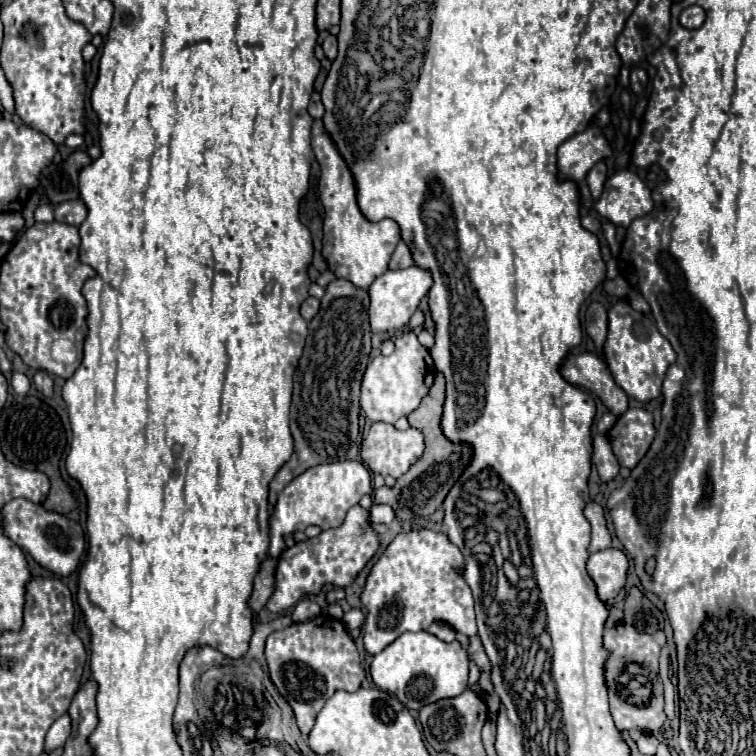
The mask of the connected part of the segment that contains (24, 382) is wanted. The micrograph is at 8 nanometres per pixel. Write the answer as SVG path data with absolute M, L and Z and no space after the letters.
M14 373L12 379L10 379L10 385L12 385L12 389L14 389L18 395L26 395L26 393L28 393L28 387L30 387L30 381L28 381L26 375Z

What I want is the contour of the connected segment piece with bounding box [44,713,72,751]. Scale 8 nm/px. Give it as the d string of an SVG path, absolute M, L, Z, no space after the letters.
M64 713L60 719L56 719L46 735L46 751L54 751L56 747L62 747L72 733L72 721L68 719L68 713Z

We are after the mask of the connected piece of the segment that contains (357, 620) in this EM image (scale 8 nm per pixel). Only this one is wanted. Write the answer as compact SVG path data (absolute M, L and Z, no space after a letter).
M350 609L346 615L344 615L344 625L348 627L348 629L358 629L358 627L362 627L362 623L364 623L364 619L366 619L366 613L362 611L362 609Z

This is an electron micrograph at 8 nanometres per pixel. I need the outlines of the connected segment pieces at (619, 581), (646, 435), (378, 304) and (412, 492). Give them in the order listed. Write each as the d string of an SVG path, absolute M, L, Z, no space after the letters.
M604 549L590 555L586 569L596 585L598 597L602 601L608 601L608 599L614 599L626 583L628 559L618 549Z
M630 407L624 415L620 415L616 425L608 431L608 439L620 465L632 469L646 455L654 441L654 433L654 419L646 409Z
M412 265L408 269L390 269L384 275L380 275L368 289L370 291L372 333L402 329L410 321L414 311L418 309L420 301L428 295L430 287L432 287L432 273L418 265Z
M438 371L436 377L434 377L434 385L430 387L428 395L422 399L420 407L408 415L410 425L424 433L424 439L426 439L424 455L410 467L408 473L404 473L396 481L396 487L392 487L392 489L380 487L380 489L374 491L374 501L376 503L388 503L396 511L396 517L402 519L402 521L412 521L416 517L432 515L442 505L442 501L446 499L452 485L466 471L468 463L472 463L470 443L452 443L442 433L440 419L442 419L444 397L446 397L446 393L444 393L444 375Z

